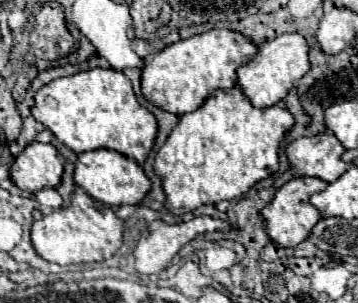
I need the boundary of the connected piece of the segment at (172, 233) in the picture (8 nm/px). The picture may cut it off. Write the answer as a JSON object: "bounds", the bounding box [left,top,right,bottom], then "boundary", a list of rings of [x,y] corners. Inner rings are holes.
{"bounds":[135,216,233,274],"boundary":[[[197,216],[189,222],[179,222],[179,224],[167,224],[163,220],[155,220],[149,226],[149,232],[145,236],[141,236],[141,240],[137,242],[135,248],[135,270],[139,274],[159,274],[161,270],[165,270],[169,266],[169,262],[175,258],[175,254],[187,244],[191,242],[195,236],[201,236],[205,232],[229,232],[233,226],[225,220],[219,218],[211,218],[211,216]]]}

